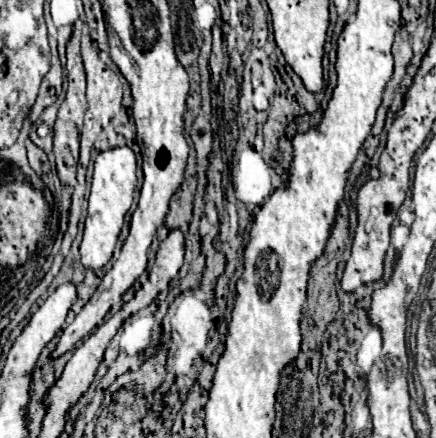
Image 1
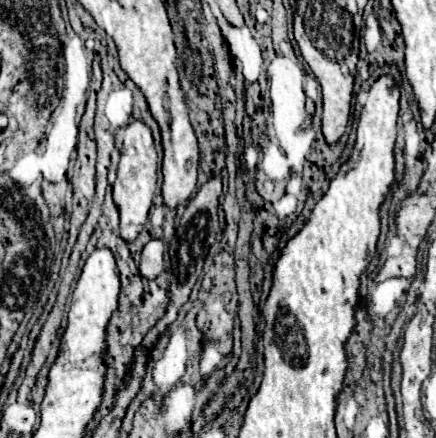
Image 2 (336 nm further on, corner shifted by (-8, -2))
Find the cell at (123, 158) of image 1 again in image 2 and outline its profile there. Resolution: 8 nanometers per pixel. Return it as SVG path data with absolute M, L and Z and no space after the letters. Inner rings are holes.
M134 120L124 128L124 144L120 150L120 166L116 172L114 182L114 202L120 210L120 236L126 242L132 242L140 230L144 228L148 220L148 210L152 206L152 198L156 192L156 180L158 180L158 154L152 138L152 130L140 122Z

